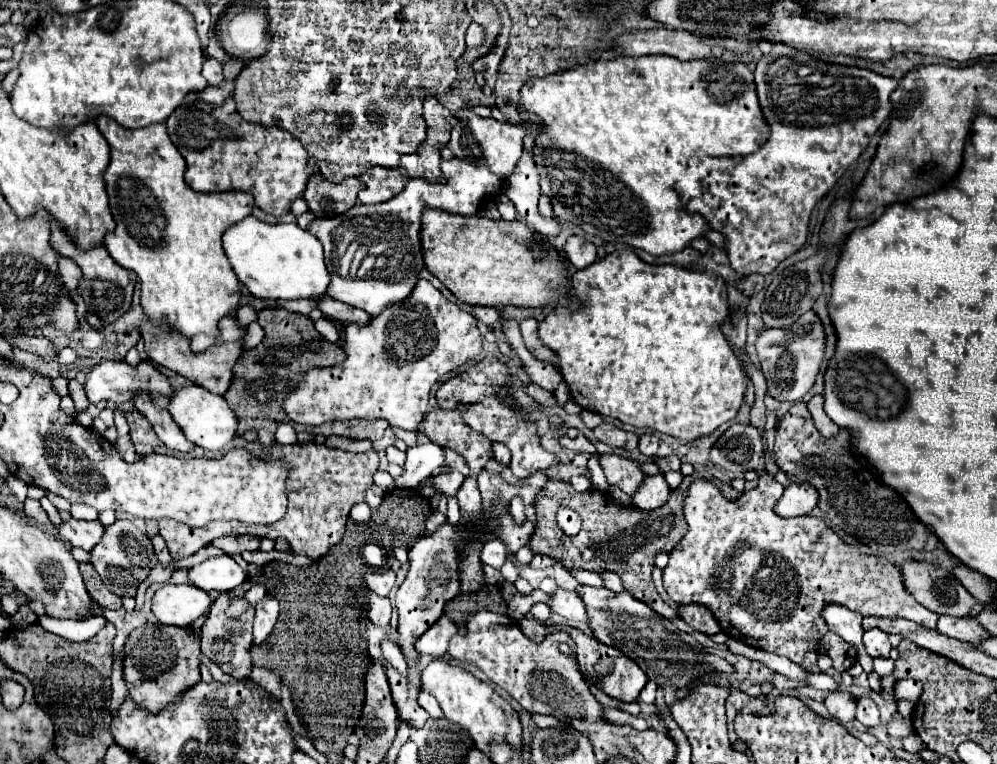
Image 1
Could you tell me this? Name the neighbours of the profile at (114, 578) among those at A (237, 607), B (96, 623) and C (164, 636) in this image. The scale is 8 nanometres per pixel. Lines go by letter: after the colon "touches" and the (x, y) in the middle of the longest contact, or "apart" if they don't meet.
A: apart
B: apart
C: apart

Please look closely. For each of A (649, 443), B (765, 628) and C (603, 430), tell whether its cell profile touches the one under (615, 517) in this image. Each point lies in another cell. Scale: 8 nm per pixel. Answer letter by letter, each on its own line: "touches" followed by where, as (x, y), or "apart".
A: apart
B: touches (683, 504)
C: apart

